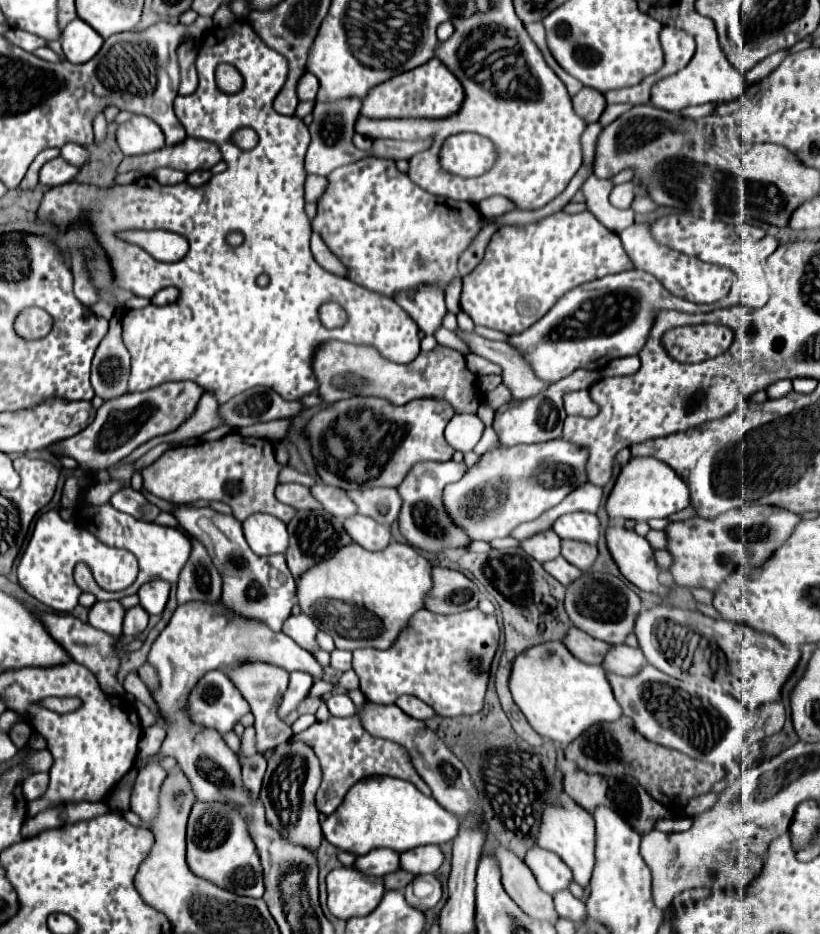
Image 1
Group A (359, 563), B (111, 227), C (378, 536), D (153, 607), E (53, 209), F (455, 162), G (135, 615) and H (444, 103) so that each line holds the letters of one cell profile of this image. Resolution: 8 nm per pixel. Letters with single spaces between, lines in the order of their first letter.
A
B E
C
D
F
G
H

